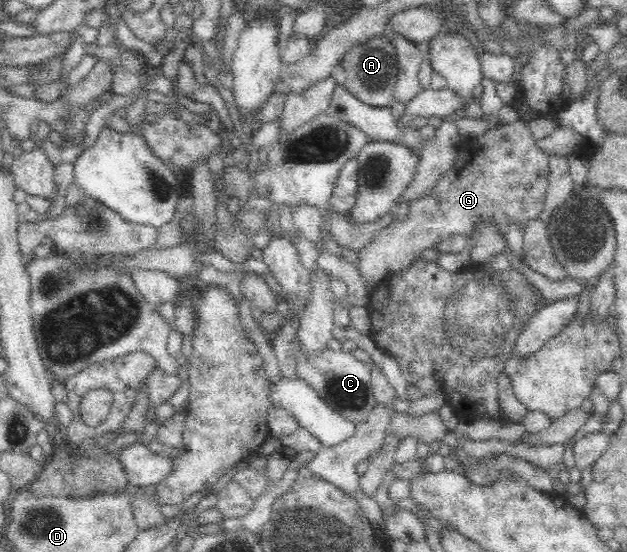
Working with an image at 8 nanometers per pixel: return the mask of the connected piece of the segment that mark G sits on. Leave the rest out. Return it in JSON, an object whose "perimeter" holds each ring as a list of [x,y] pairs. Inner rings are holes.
{"perimeter":[[[521,119],[513,123],[502,124],[501,126],[495,126],[490,130],[486,130],[484,134],[480,134],[476,138],[469,138],[468,140],[463,140],[459,144],[455,159],[453,160],[453,165],[441,176],[436,179],[436,182],[430,187],[429,193],[418,197],[416,200],[410,202],[409,208],[410,213],[403,219],[397,219],[389,228],[382,230],[374,240],[371,246],[368,246],[365,250],[359,253],[359,266],[361,276],[364,279],[364,283],[372,285],[376,288],[379,281],[382,281],[388,274],[393,276],[400,276],[402,272],[406,272],[416,260],[420,259],[420,254],[422,251],[430,248],[434,248],[438,242],[446,240],[449,237],[462,237],[466,240],[470,240],[475,236],[477,229],[479,227],[486,227],[488,229],[491,225],[494,225],[494,229],[500,234],[506,234],[508,232],[508,226],[510,224],[516,224],[520,226],[522,231],[524,231],[534,220],[539,219],[539,215],[544,209],[544,204],[546,203],[546,194],[548,190],[548,182],[550,182],[550,159],[548,155],[543,153],[536,144],[535,138],[529,131],[529,127],[526,125],[525,121]]]}

